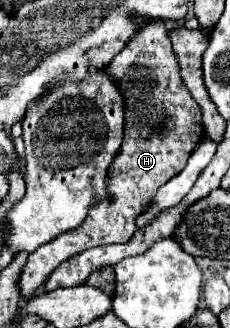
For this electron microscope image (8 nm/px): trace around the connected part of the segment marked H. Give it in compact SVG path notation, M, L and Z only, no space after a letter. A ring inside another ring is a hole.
M157 21L157 25L145 25L145 29L141 29L141 33L137 33L137 37L133 37L133 41L115 57L105 73L117 81L125 107L123 145L107 171L109 197L93 205L83 225L63 233L57 241L43 245L27 257L17 281L21 299L31 297L63 261L83 253L85 249L129 241L137 231L137 215L145 211L163 183L183 171L189 155L205 135L201 109L181 79L177 55L161 21ZM145 127L163 127L165 133L155 135L151 131L143 131Z

